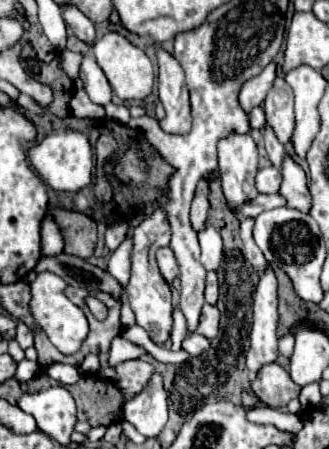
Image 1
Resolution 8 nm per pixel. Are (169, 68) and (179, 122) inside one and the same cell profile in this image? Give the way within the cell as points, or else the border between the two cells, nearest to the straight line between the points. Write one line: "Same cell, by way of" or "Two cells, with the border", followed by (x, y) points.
Same cell, by way of (175, 111)

